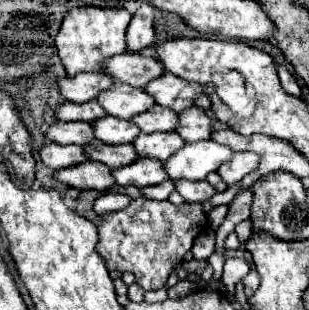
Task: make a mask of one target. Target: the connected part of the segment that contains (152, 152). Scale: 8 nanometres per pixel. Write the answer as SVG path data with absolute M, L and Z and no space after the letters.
M158 132L158 134L140 134L132 142L140 158L154 158L166 162L178 148L184 146L184 140L176 132Z

